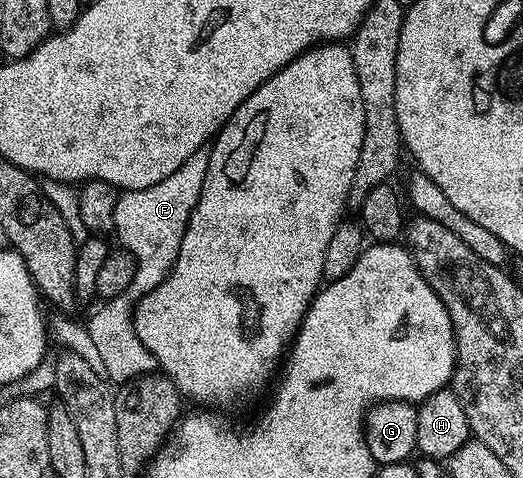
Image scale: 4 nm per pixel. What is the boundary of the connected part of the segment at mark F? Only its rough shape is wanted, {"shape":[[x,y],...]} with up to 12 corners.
{"shape":[[208,146],[159,185],[118,194],[113,231],[136,301],[172,271]]}

